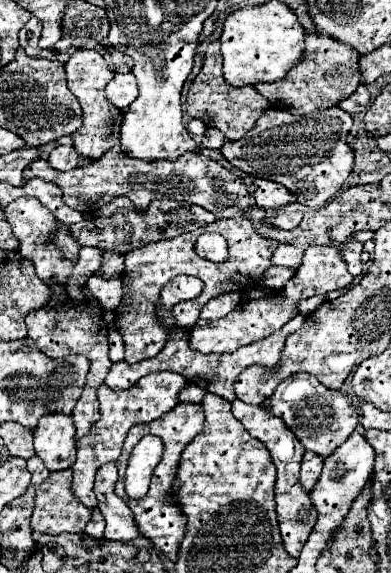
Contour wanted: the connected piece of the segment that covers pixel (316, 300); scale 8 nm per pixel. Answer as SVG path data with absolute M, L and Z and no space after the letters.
M311 296L311 298L301 300L301 302L297 304L297 310L299 310L299 314L307 316L307 314L315 312L315 310L319 308L319 304L321 304L321 302L325 302L325 296Z

